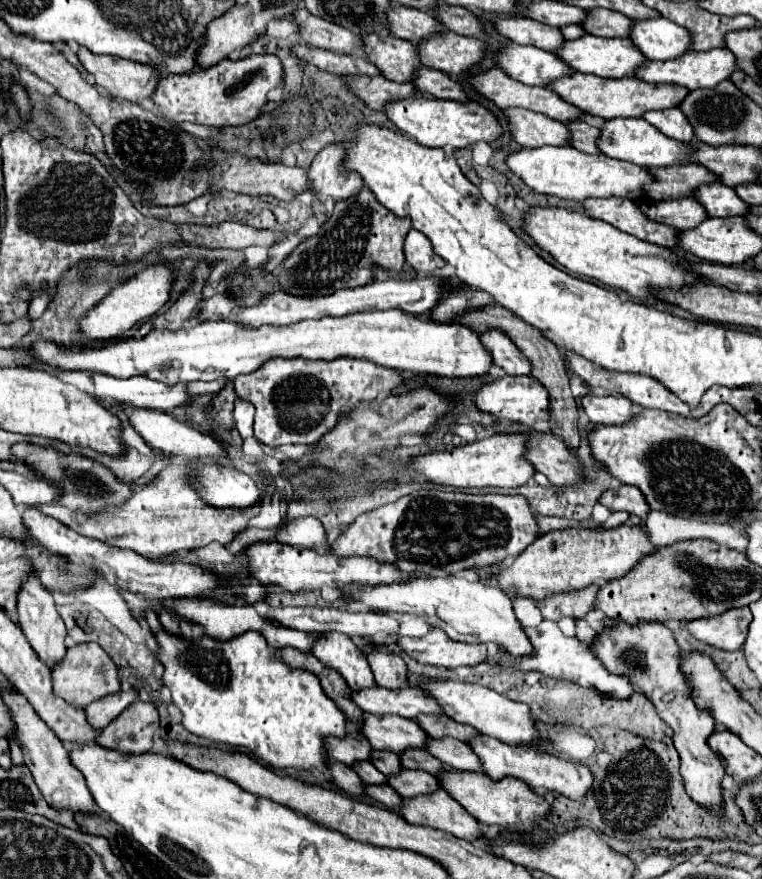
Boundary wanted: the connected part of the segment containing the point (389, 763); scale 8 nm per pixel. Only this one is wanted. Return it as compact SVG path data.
M376 751L376 759L372 759L372 763L384 775L398 775L402 771L400 755L392 755L390 751Z

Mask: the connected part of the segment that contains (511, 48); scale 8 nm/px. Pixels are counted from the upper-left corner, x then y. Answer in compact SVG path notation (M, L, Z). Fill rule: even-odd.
M510 43L500 51L498 65L526 85L550 85L556 79L576 73L568 63L556 59L554 53L516 43Z

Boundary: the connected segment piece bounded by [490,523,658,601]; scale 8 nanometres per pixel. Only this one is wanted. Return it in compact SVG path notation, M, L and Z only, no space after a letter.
M620 525L616 529L562 529L538 537L522 551L510 565L502 567L490 577L490 583L498 585L510 597L530 597L534 601L548 595L580 591L588 585L604 585L612 579L620 579L646 555L658 547L650 541L644 525Z

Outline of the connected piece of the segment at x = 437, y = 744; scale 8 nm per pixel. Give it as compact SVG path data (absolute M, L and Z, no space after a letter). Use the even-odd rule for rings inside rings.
M432 739L432 747L428 747L428 753L436 755L442 763L448 763L448 767L456 771L482 771L480 757L472 751L470 745L460 743L458 739Z

